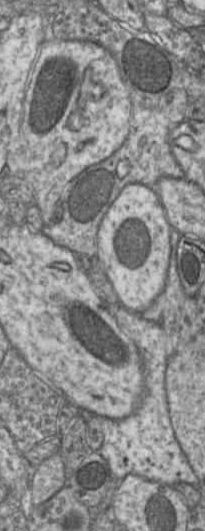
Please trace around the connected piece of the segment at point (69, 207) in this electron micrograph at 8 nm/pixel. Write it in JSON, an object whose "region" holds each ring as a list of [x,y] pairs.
{"region":[[[133,106],[125,142],[111,156],[87,167],[68,183],[59,199],[63,208],[62,219],[53,225],[44,225],[41,232],[73,253],[82,253],[89,259],[97,256],[100,222],[127,184],[143,184],[155,191],[155,184],[162,177],[185,178],[171,152],[169,134],[172,127],[158,109]]]}

